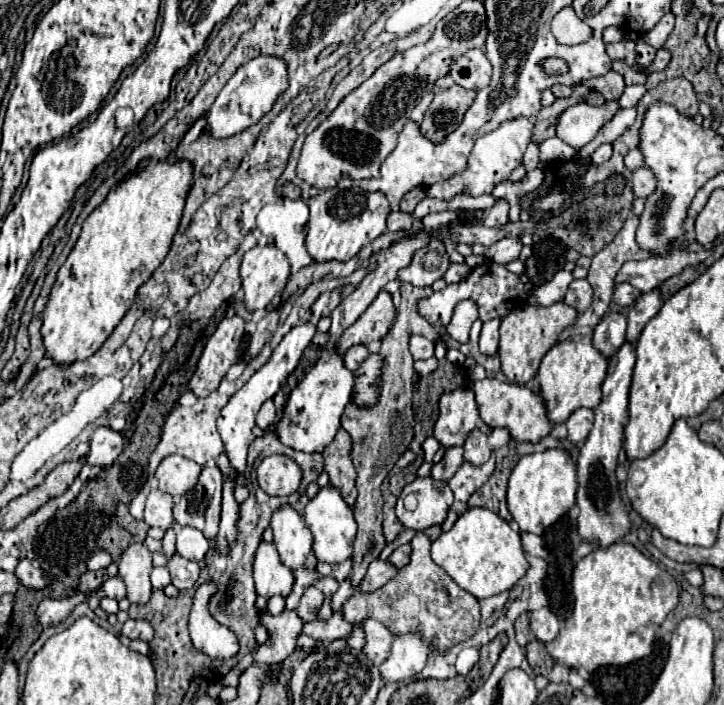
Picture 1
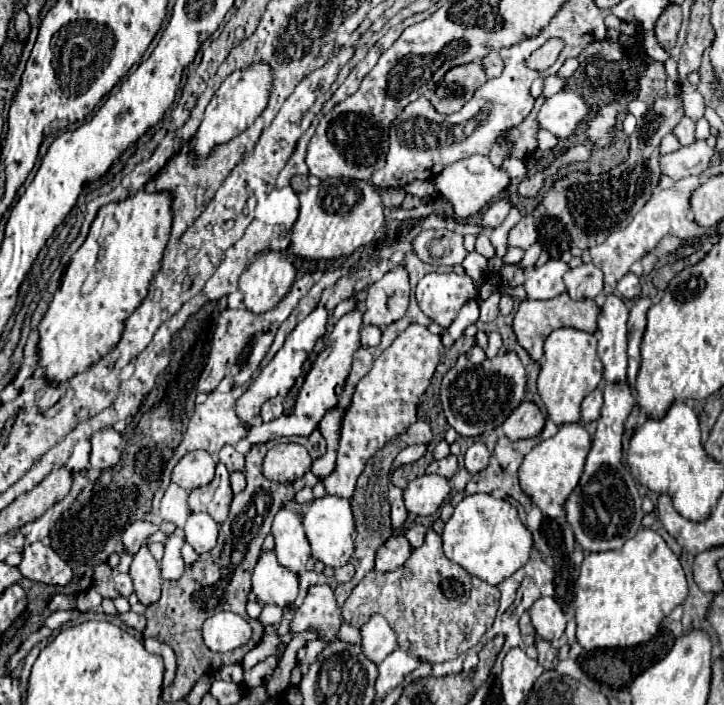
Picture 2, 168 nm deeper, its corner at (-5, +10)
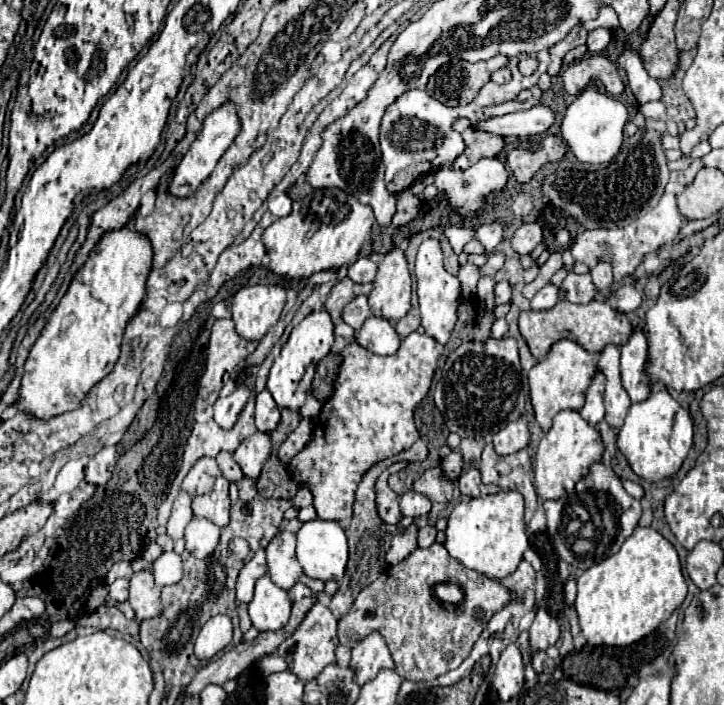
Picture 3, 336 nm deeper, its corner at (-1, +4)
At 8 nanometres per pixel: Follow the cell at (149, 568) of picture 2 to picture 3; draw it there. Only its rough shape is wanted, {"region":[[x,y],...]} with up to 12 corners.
{"region":[[149,571],[131,577],[135,619],[161,613],[161,589]]}

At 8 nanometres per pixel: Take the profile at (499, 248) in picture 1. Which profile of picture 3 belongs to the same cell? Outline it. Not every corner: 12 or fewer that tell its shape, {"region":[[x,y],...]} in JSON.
{"region":[[523,223],[511,245],[519,255],[531,253],[543,231],[537,223]]}

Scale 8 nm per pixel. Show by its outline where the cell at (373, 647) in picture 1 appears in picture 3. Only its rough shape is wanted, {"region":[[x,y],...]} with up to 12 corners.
{"region":[[371,633],[353,647],[353,681],[363,687],[393,669],[389,647]]}

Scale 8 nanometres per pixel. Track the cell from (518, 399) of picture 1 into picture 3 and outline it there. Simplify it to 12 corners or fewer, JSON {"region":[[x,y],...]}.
{"region":[[525,419],[509,423],[493,437],[499,455],[529,443]]}

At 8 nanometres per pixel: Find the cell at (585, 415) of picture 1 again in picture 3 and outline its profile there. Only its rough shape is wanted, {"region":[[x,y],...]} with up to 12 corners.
{"region":[[599,369],[579,411],[591,425],[603,421],[605,375]]}

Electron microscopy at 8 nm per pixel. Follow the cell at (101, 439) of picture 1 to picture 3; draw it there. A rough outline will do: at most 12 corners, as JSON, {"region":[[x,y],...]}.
{"region":[[115,447],[97,451],[85,467],[85,481],[103,485],[117,463]]}

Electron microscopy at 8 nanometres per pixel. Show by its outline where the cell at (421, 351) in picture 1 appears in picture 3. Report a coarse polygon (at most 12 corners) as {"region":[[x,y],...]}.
{"region":[[355,341],[289,463],[319,519],[351,519],[361,477],[419,439],[443,345]]}

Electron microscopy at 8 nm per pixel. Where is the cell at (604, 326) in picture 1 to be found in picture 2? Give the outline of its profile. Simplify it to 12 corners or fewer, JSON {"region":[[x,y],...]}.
{"region":[[607,295],[597,319],[597,355],[607,383],[627,379],[627,317]]}

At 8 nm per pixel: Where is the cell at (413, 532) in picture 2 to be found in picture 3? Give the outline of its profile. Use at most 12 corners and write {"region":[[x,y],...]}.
{"region":[[433,525],[421,527],[417,537],[419,547],[435,543],[437,529]]}

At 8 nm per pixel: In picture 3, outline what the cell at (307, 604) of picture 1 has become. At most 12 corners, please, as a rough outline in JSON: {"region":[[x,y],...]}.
{"region":[[323,603],[277,653],[303,683],[335,663],[337,619]]}

